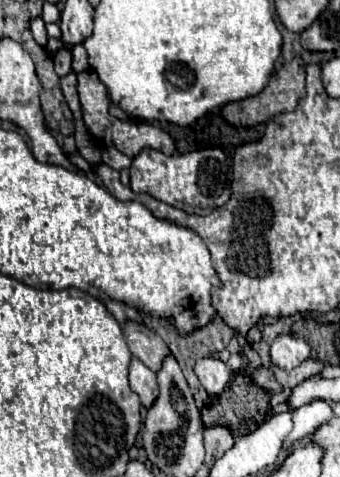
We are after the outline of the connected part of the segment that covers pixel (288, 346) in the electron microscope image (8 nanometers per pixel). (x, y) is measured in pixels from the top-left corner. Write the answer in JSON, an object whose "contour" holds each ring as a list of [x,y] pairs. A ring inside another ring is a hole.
{"contour":[[[290,334],[278,336],[270,346],[270,360],[274,366],[292,370],[310,358],[310,346],[306,340],[294,338]]]}

